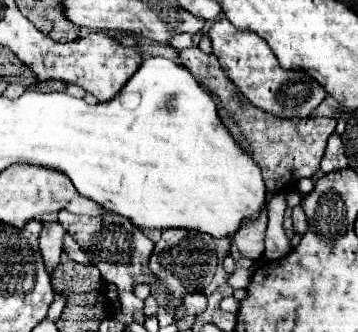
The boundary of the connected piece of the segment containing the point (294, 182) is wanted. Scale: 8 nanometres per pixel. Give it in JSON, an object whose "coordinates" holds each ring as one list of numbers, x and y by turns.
{"coordinates":[[188,48,188,50,178,50,178,58,194,74,194,78,222,102,224,110,238,124,244,140,248,142,248,152,250,152,252,160,262,170,268,196,288,194,298,186,298,182,302,178,314,178,316,170,320,170,320,160,326,150,326,142,336,128,334,118,282,120,252,104,248,108,248,102,242,98,242,94,232,84,232,80,224,74,224,70,214,54,204,54,200,48]]}

